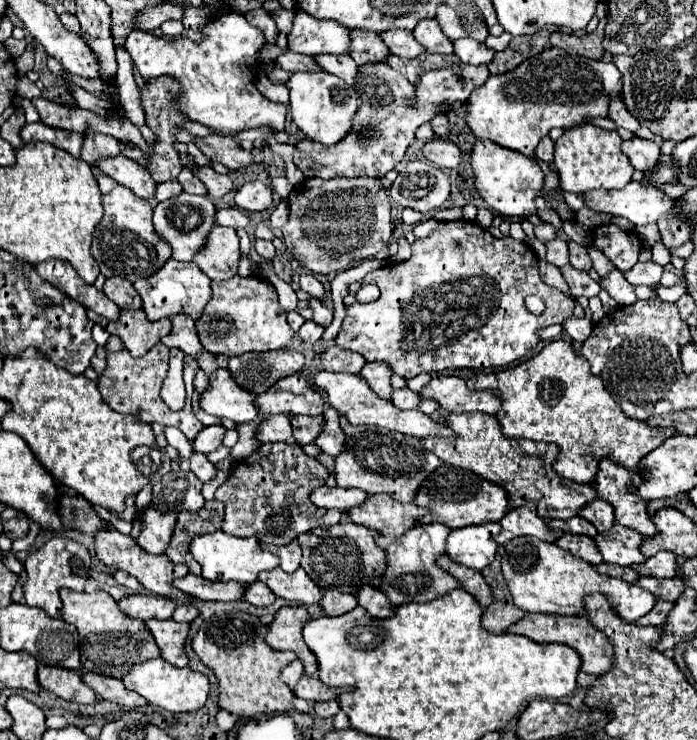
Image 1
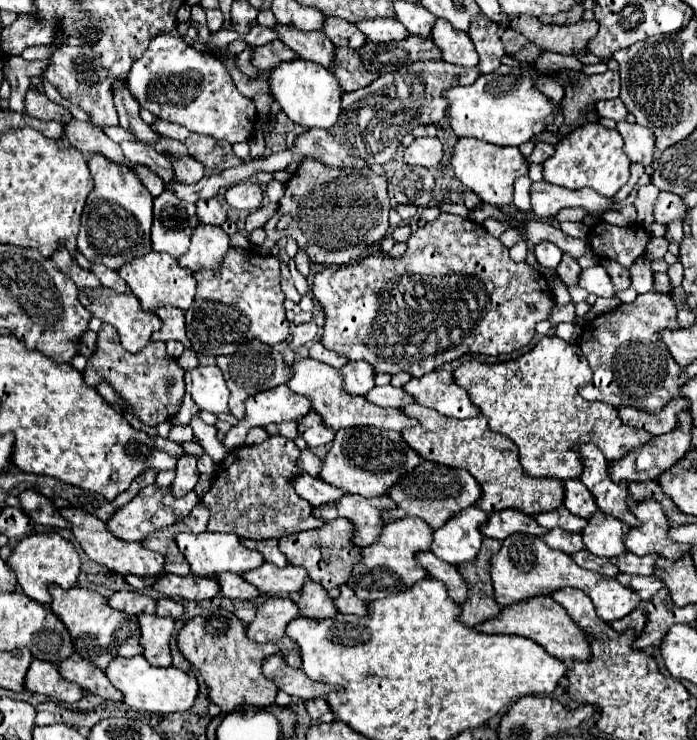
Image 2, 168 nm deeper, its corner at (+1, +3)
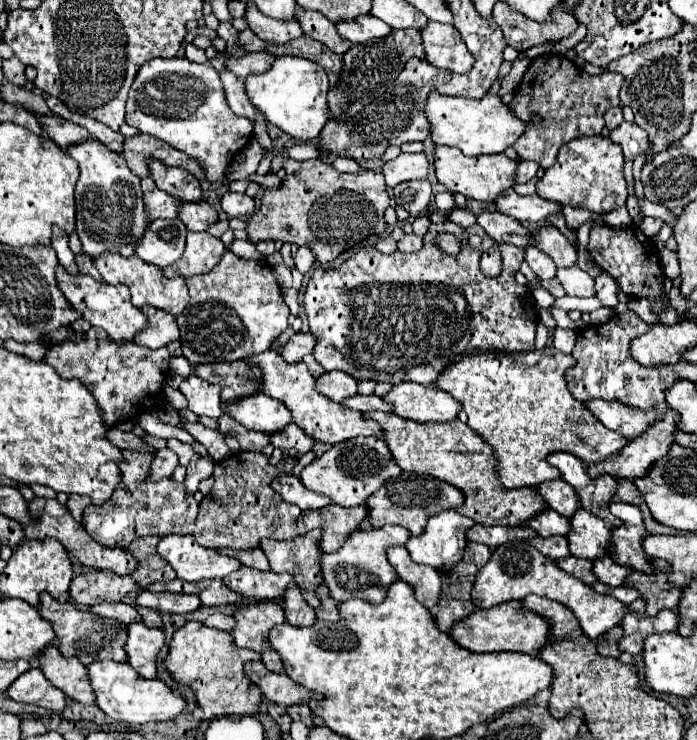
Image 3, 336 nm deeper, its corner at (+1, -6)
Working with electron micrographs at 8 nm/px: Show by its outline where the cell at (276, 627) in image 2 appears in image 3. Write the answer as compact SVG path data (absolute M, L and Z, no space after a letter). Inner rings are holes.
M260 601L254 605L242 607L238 613L234 613L234 617L236 617L236 627L232 629L234 643L238 647L248 647L248 649L260 651L262 661L270 671L286 673L280 655L272 649L272 645L268 641L270 629L286 623L282 605L276 605L270 601Z

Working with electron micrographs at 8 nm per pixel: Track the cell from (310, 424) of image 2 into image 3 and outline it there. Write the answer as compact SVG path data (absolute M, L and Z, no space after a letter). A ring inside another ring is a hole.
M290 423L284 431L272 433L272 445L280 447L282 451L296 449L298 453L308 453L312 451L314 441L306 435L306 431L302 431L302 427L298 427L296 423Z

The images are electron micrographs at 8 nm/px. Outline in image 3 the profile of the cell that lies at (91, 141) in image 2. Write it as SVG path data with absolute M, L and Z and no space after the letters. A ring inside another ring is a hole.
M38 117L40 119L40 125L44 127L46 135L56 143L60 145L60 149L68 151L66 147L72 147L72 145L78 145L86 139L94 139L84 127L72 123L72 121L66 121L66 119L60 119L60 117Z

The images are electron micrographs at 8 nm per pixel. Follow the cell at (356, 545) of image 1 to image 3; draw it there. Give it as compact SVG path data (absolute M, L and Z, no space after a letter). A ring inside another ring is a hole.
M314 529L306 535L298 535L292 541L276 541L264 539L260 547L264 549L270 567L274 573L290 573L300 589L304 589L304 599L314 609L318 605L316 589L322 585L322 569L320 569L320 537L322 531Z

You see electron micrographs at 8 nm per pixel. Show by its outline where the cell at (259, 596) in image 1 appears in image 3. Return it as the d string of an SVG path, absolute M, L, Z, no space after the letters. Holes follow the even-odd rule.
M182 579L152 583L150 591L170 591L170 593L194 593L202 599L202 605L240 605L242 597L226 587L222 579L204 579L204 583L188 583Z

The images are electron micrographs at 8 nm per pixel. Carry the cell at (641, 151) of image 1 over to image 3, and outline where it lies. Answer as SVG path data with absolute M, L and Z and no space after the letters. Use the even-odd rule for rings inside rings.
M626 121L614 131L610 131L610 139L622 147L626 161L634 161L650 147L646 131L640 129L636 123L626 123Z

